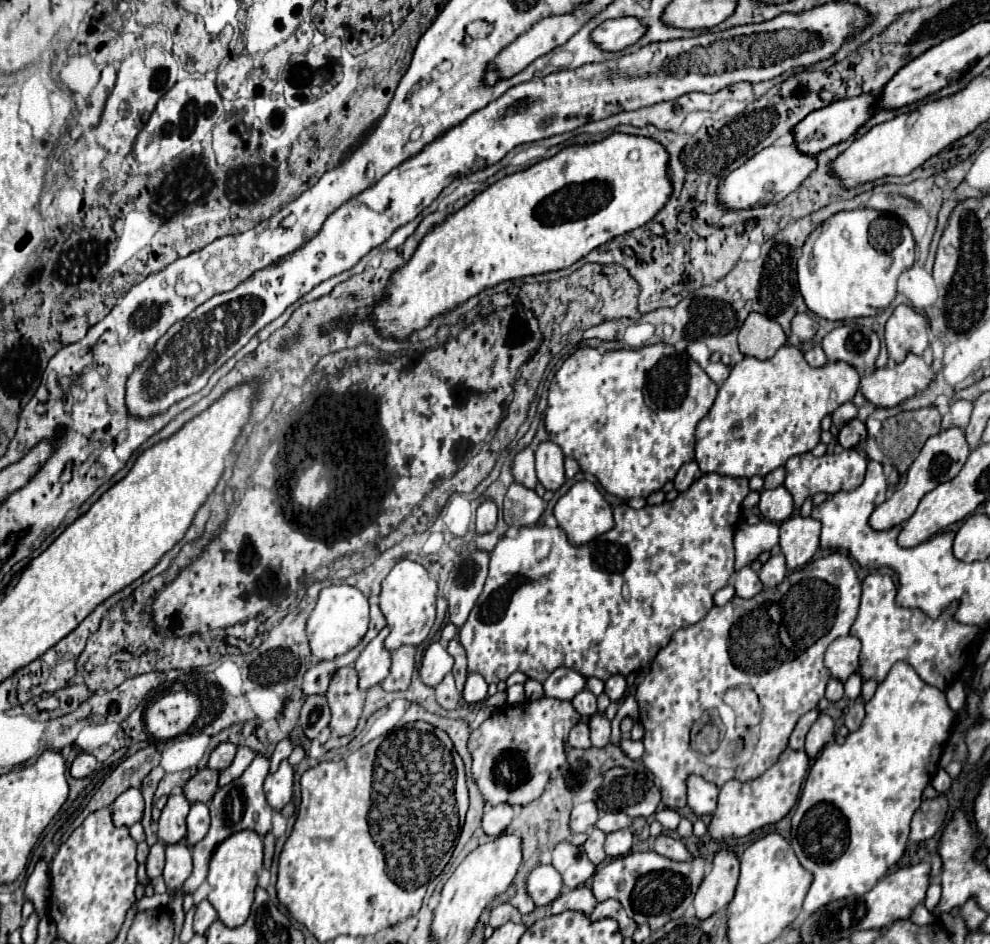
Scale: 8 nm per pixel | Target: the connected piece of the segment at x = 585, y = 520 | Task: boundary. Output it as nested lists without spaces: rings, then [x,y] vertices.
[[[577,481],[555,505],[553,515],[559,523],[559,527],[567,533],[567,539],[573,545],[583,545],[591,539],[595,539],[601,533],[607,533],[615,523],[613,523],[613,513],[611,505],[605,501],[605,497],[597,491],[597,487],[589,481]]]

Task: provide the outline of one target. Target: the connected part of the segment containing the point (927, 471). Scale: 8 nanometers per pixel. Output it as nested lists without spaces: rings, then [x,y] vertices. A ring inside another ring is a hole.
[[[959,427],[943,429],[941,433],[937,433],[937,435],[933,435],[931,439],[927,439],[927,443],[923,445],[921,453],[917,455],[917,459],[915,459],[915,461],[911,463],[911,467],[909,467],[907,477],[905,477],[905,483],[903,483],[883,505],[879,505],[879,507],[873,511],[873,515],[871,515],[871,519],[869,519],[871,527],[877,529],[877,531],[881,531],[881,529],[889,529],[889,527],[895,527],[895,525],[901,525],[903,521],[907,521],[907,519],[915,513],[919,501],[921,501],[929,491],[933,491],[939,483],[945,483],[945,481],[953,479],[953,477],[961,471],[961,467],[963,467],[963,463],[967,461],[969,453],[971,453],[969,443],[967,443],[967,439],[965,439],[965,433],[963,433]]]

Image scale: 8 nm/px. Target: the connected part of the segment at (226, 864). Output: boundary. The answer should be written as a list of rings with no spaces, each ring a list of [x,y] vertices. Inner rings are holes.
[[[237,831],[229,835],[213,853],[211,867],[207,881],[211,885],[209,901],[215,907],[219,919],[227,927],[239,927],[247,921],[251,903],[253,903],[253,891],[257,887],[257,877],[263,869],[263,839],[255,831]]]

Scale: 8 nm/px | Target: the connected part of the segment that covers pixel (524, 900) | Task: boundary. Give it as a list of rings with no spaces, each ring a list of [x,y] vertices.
[[[517,891],[515,897],[509,901],[513,907],[517,907],[521,913],[529,913],[535,909],[535,903],[531,901],[531,897],[525,891]]]

